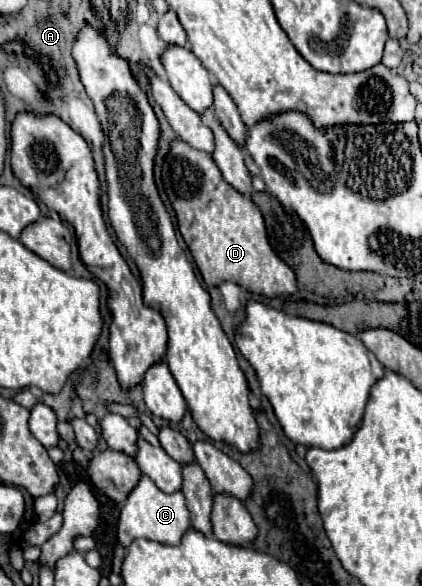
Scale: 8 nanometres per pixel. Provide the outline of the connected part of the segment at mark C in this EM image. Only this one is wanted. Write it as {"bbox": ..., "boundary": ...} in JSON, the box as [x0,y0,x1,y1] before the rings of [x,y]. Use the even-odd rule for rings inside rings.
{"bbox":[118,476,190,546],"boundary":[[[142,476],[140,482],[132,488],[132,492],[120,512],[120,518],[118,518],[118,538],[120,538],[122,546],[128,546],[136,538],[156,540],[162,544],[178,544],[182,534],[188,528],[190,528],[190,514],[188,514],[182,492],[166,494],[148,476]]]}

